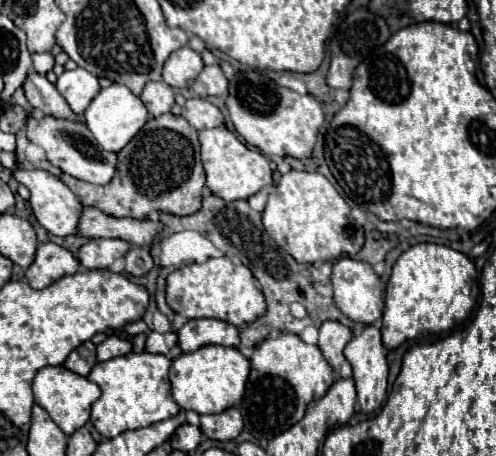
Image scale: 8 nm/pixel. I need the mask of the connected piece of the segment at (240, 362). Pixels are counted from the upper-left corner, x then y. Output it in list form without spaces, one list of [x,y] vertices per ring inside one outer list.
[[[205,345],[195,353],[181,353],[169,371],[171,393],[181,409],[203,413],[221,413],[229,407],[237,407],[245,395],[251,363],[241,355],[237,347]]]

